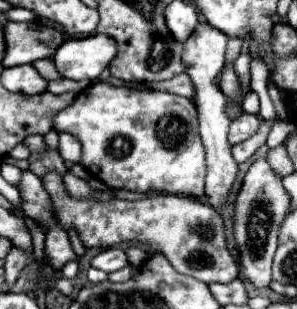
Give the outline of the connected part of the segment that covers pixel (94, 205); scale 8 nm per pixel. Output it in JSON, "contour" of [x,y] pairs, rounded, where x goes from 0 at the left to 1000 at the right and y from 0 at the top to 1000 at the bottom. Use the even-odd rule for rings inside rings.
{"contour":[[[155,557],[141,583],[175,647],[182,712],[209,744],[249,744],[283,803],[370,803],[404,783],[478,783],[505,809],[559,828],[606,887],[646,893],[694,919],[781,913],[801,893],[795,841],[761,790],[747,699],[667,641],[599,634],[559,615],[505,615],[478,647],[276,647],[236,634],[209,563],[195,557]]]}

